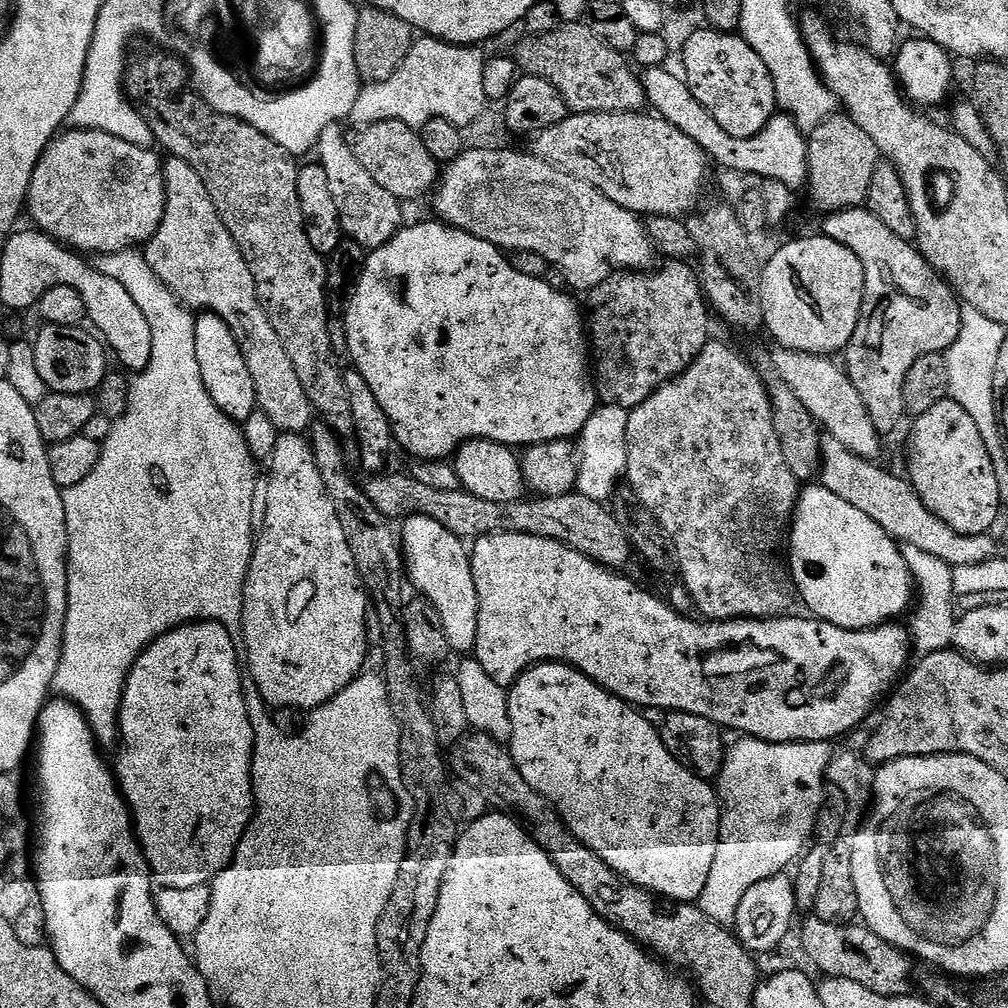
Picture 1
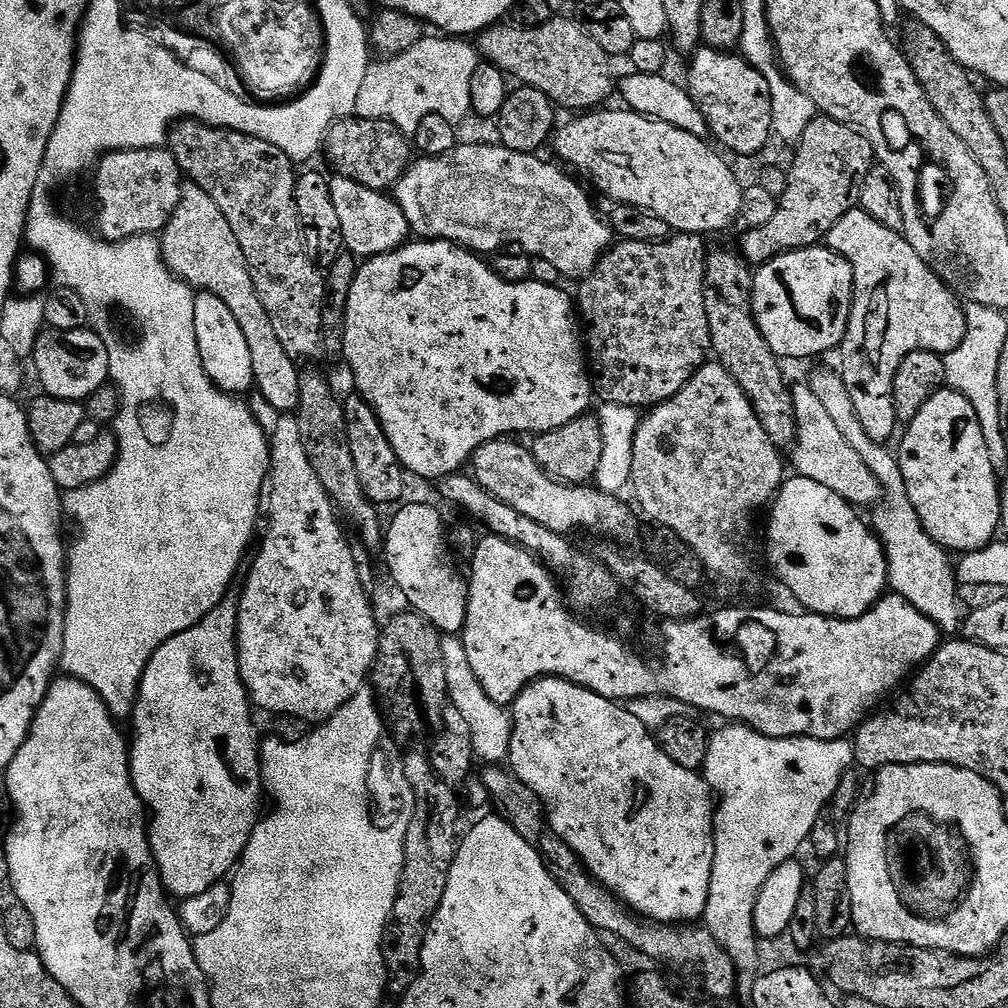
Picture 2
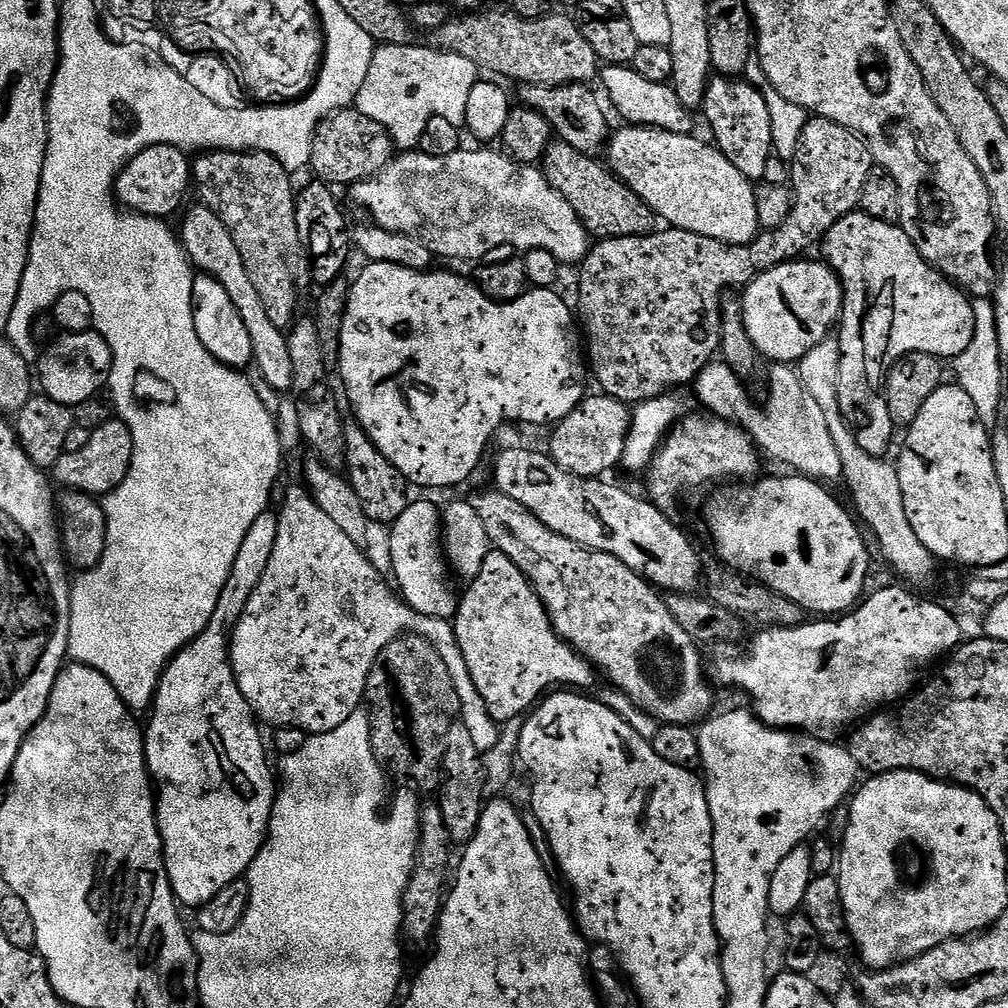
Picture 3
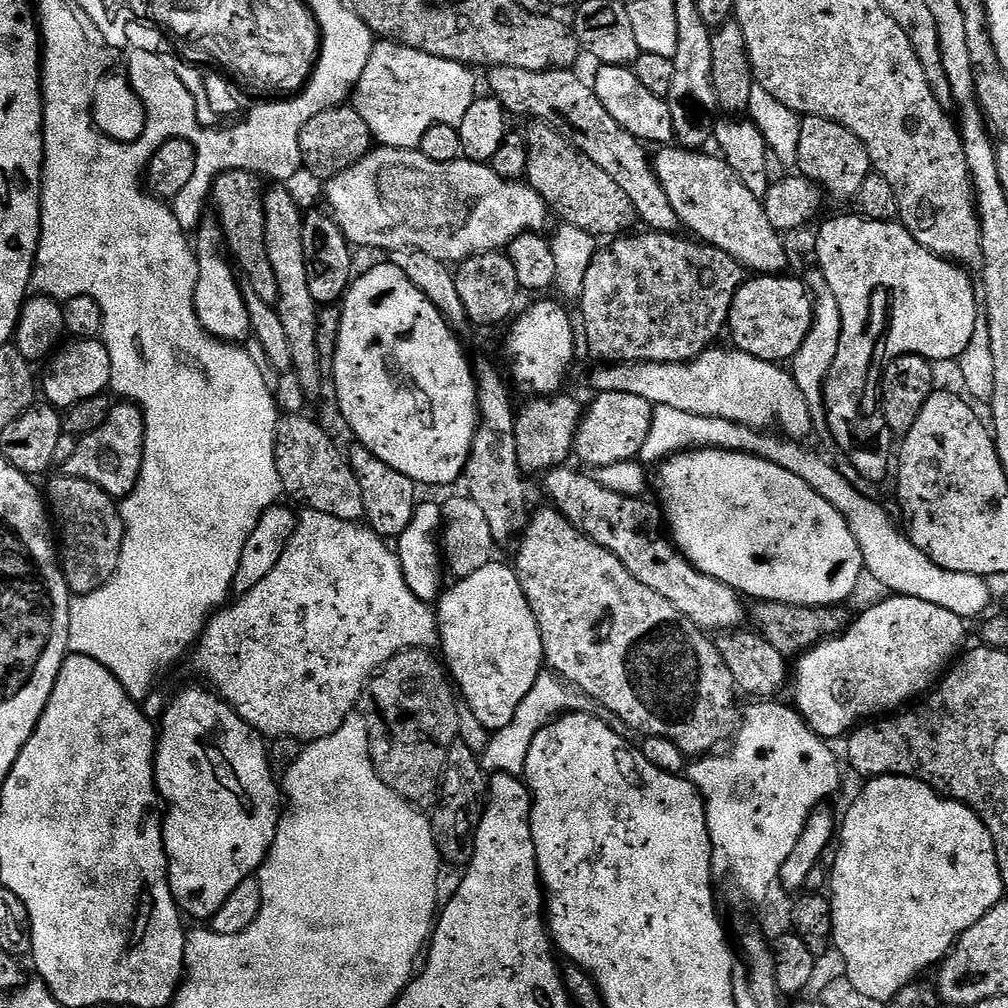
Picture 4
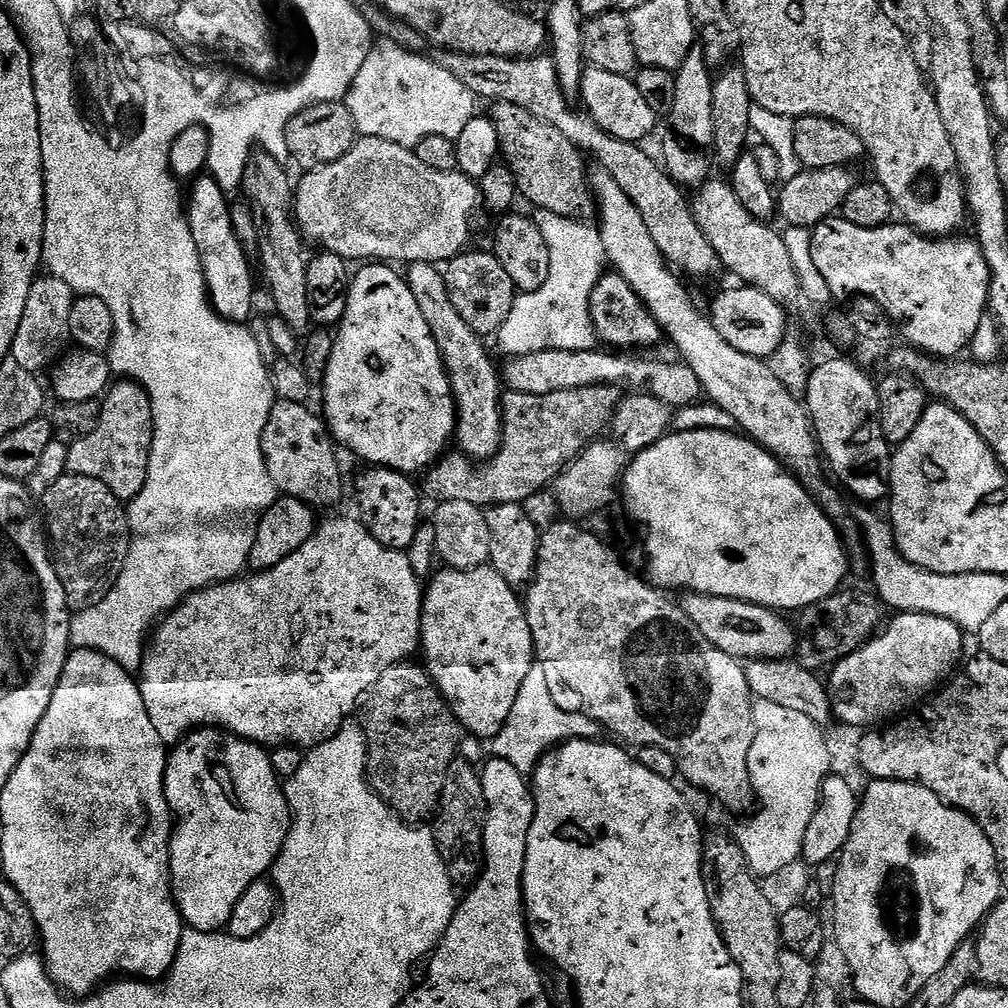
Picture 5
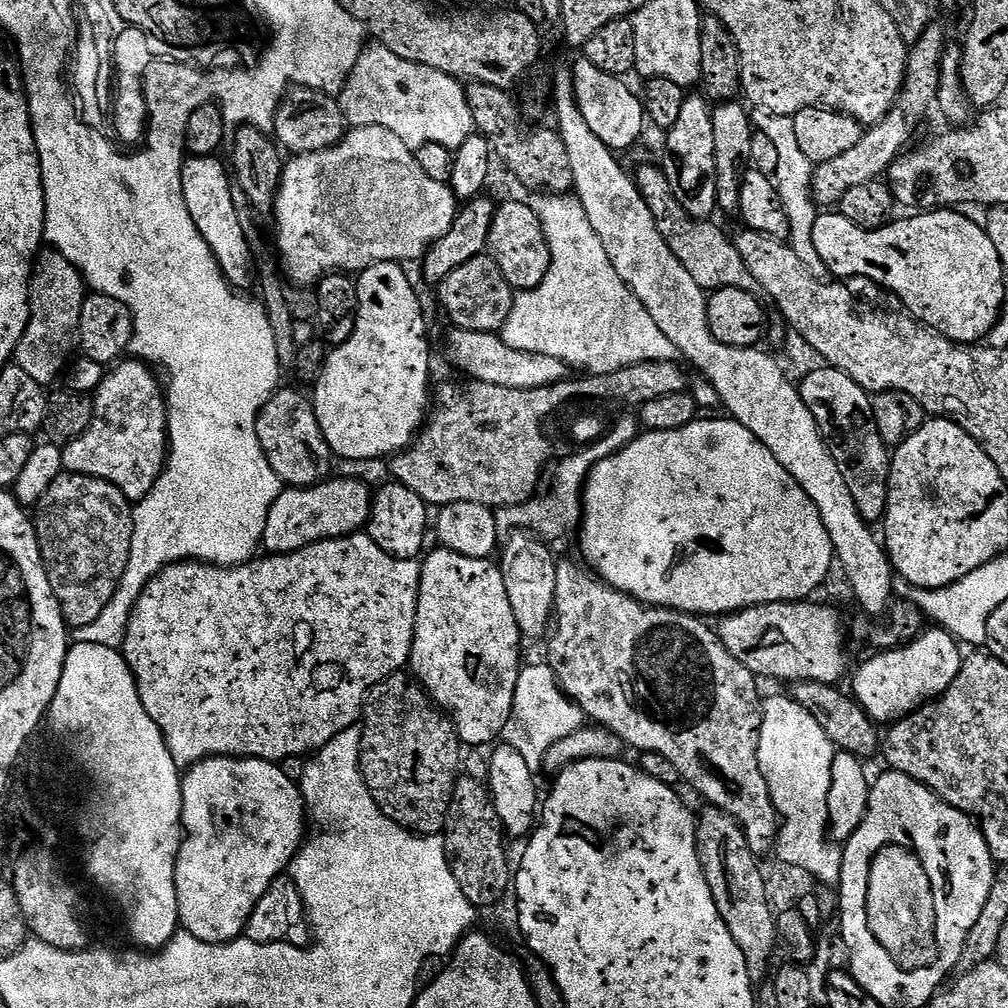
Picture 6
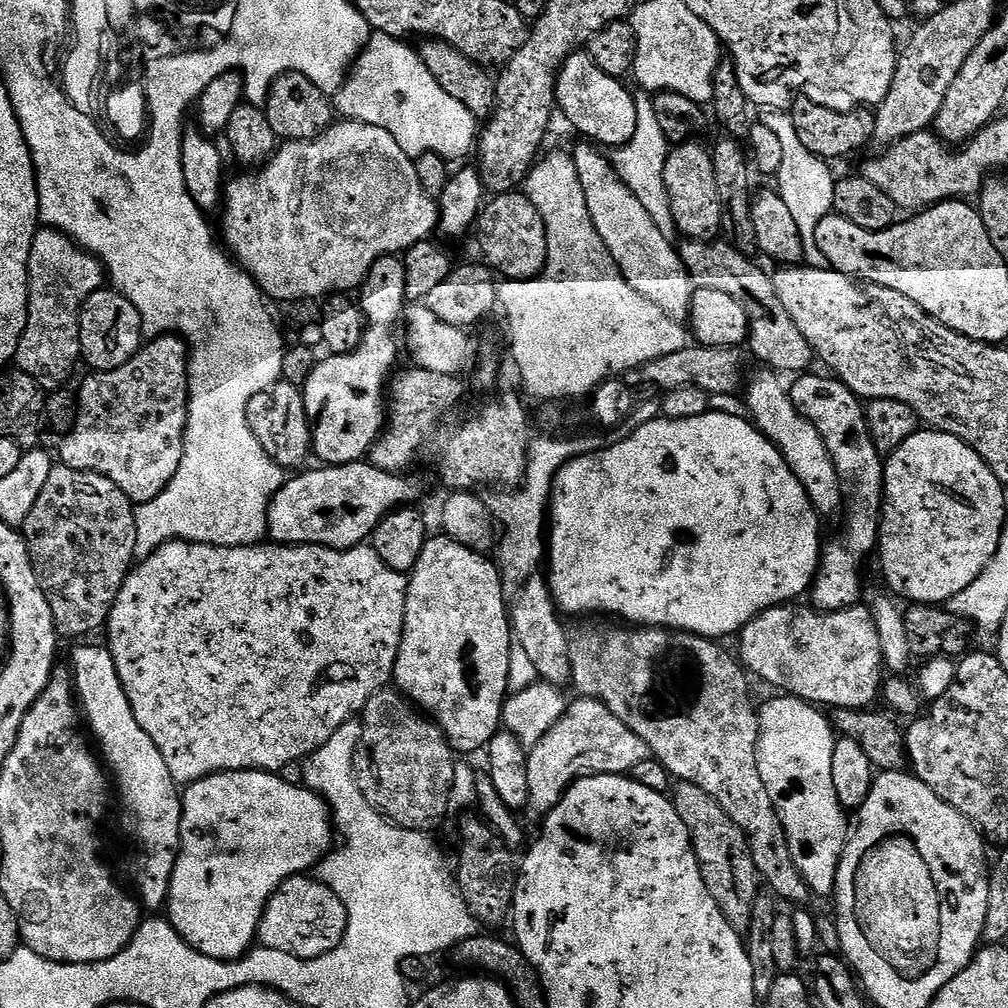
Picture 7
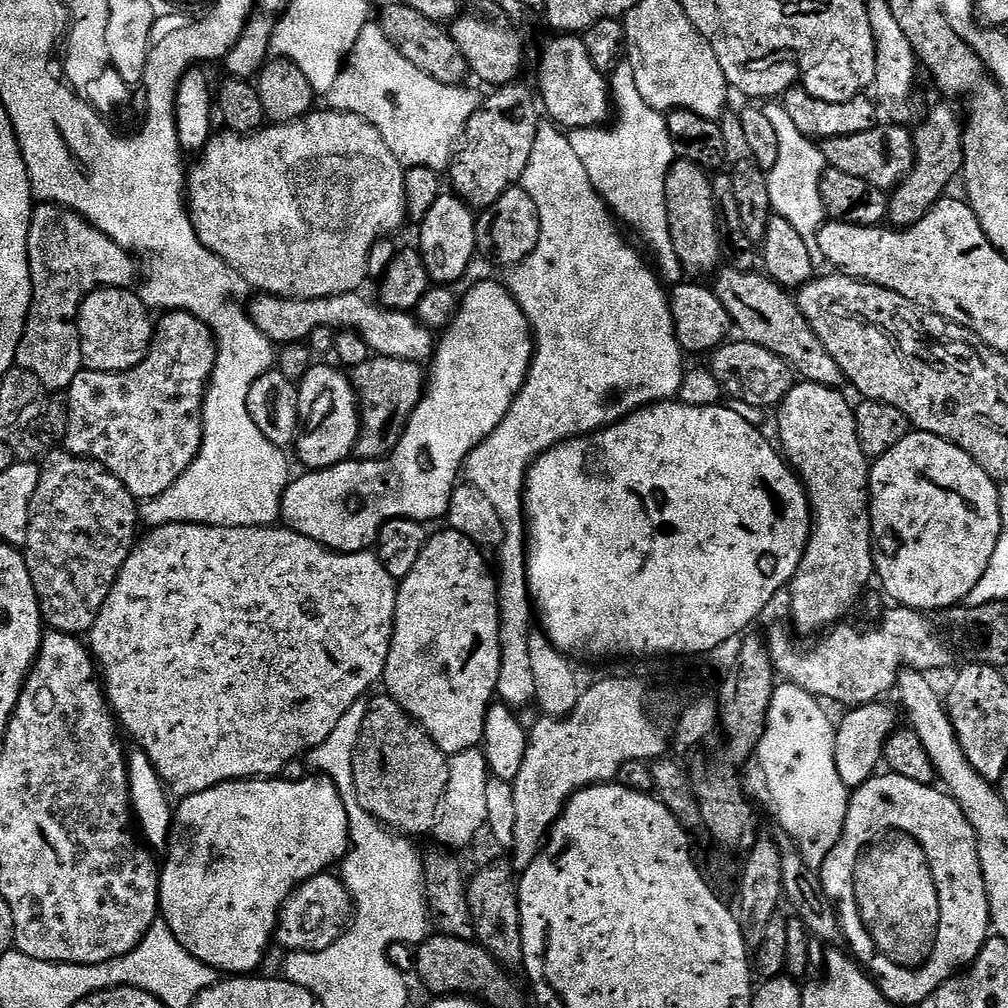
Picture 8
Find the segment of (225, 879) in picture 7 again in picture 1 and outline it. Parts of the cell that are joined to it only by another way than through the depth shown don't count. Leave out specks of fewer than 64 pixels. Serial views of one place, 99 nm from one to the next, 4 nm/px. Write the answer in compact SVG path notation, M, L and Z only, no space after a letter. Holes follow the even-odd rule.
M201 620L174 628L164 636L148 645L144 652L134 662L128 672L128 681L122 694L120 703L120 730L118 733L118 749L120 761L114 764L114 772L118 777L120 791L131 811L134 821L134 835L140 842L140 849L148 859L148 867L152 869L155 883L160 888L174 890L190 890L190 886L211 885L216 875L231 864L234 854L238 850L244 831L254 815L254 801L252 799L252 751L254 750L254 730L250 726L250 714L244 701L245 681L242 676L242 660L236 657L238 644L227 628L216 624L213 620Z

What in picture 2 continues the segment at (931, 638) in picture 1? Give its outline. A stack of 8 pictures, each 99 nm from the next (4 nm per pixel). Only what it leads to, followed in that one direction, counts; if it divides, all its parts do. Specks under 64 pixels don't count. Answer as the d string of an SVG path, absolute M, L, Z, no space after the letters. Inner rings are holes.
M835 367L820 368L813 374L810 379L810 387L814 390L814 394L818 397L818 402L822 402L824 409L830 413L830 418L834 418L834 423L838 426L842 438L846 438L846 442L850 442L850 446L854 446L854 450L858 453L858 458L862 458L862 462L866 462L866 466L870 466L870 472L878 478L881 487L884 489L886 497L883 502L875 509L876 512L870 516L870 524L874 529L876 537L880 540L880 544L884 547L884 557L888 563L888 582L891 591L904 599L910 606L914 606L914 610L918 610L930 622L936 624L941 633L956 634L962 628L962 612L960 616L960 596L956 593L958 589L958 572L948 559L949 553L942 547L935 544L930 538L930 534L926 534L922 522L918 518L918 514L914 510L914 506L910 502L910 498L906 494L906 482L902 478L902 470L900 462L895 451L892 452L883 443L878 442L874 438L870 438L866 434L866 430L862 430L862 422L858 422L858 414L854 410L854 404L850 402L850 390L846 390L844 385L844 377Z

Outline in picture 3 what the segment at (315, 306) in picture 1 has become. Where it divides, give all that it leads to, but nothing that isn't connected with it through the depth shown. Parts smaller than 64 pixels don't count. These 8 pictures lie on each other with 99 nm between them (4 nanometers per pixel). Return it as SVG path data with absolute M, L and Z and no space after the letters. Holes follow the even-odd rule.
M217 152L199 153L191 161L194 188L200 191L203 207L214 210L226 230L230 230L230 238L234 238L234 246L238 246L238 254L242 254L242 262L246 266L246 274L250 274L250 282L254 282L258 290L258 298L262 298L266 315L274 326L285 330L292 327L298 319L296 307L300 304L300 288L296 285L296 268L292 259L302 245L298 238L298 222L296 221L296 192L292 188L293 177L283 168L282 162L270 154L262 152Z

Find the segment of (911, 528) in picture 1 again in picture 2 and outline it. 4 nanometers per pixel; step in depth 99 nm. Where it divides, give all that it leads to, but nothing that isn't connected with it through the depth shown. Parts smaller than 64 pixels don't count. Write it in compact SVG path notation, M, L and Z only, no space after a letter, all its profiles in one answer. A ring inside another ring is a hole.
M807 383L792 388L792 401L796 411L796 443L791 451L790 464L796 467L799 475L810 478L810 482L818 482L818 486L826 486L826 490L834 490L838 498L853 506L872 504L876 506L882 500L881 484L870 472L870 466L858 458L858 453L846 438L842 438L834 418L823 408L822 402Z

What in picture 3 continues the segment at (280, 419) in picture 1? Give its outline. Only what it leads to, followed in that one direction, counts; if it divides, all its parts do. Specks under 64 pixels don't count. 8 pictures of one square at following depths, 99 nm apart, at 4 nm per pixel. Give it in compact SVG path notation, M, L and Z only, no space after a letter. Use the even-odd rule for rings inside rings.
M197 206L197 208L190 209L188 213L186 212L183 213L184 221L181 222L180 228L178 227L178 235L185 254L192 261L193 269L199 270L203 275L213 276L222 284L226 294L230 294L234 306L238 306L238 314L242 314L242 322L246 322L246 330L250 330L250 346L255 371L260 372L262 378L266 378L266 382L270 382L270 386L274 386L274 390L278 390L281 394L291 393L294 382L294 365L290 359L290 346L285 329L274 326L274 322L270 322L270 317L266 315L262 298L258 298L258 290L255 288L254 282L250 282L250 274L246 274L242 254L238 254L238 246L234 246L234 238L230 238L230 230L226 230L222 218L218 218L218 214L214 214L214 210Z

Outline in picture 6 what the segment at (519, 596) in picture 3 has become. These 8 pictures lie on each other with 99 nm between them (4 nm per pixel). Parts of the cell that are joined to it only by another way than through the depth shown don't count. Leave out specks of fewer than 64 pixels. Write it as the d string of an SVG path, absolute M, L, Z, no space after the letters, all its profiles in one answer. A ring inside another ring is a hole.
M436 546L430 552L423 557L420 566L410 672L420 681L432 703L452 721L461 745L491 745L501 739L503 727L510 718L515 686L522 669L522 637L518 622L514 622L514 610L510 610L510 598L506 598L506 582L502 582L499 563L491 559L466 558L466 554L454 554L454 550L443 546Z

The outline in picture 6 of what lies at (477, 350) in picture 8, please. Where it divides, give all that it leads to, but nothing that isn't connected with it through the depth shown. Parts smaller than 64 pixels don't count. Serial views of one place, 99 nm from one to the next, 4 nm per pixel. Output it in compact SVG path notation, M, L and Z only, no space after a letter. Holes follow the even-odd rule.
M325 478L308 488L289 487L281 491L266 518L262 545L265 553L297 552L307 544L317 544L319 540L350 536L367 525L368 516L372 513L373 489L368 489L360 480L332 479Z

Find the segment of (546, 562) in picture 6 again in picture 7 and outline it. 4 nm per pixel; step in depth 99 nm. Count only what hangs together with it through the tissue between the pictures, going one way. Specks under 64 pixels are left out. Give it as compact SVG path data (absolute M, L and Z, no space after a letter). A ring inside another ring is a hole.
M535 574L515 589L516 597L510 600L510 627L514 640L522 644L527 657L534 662L537 677L549 684L564 686L571 681L572 667L568 653L569 633L564 632L561 613L552 599L552 589L543 575Z

